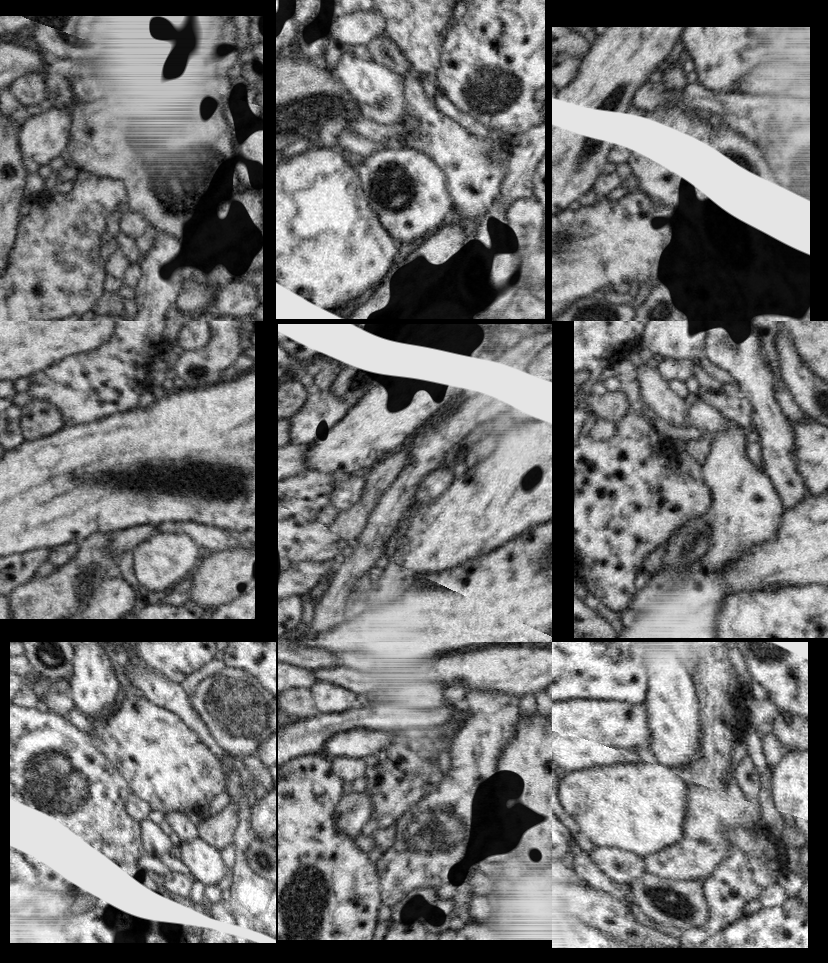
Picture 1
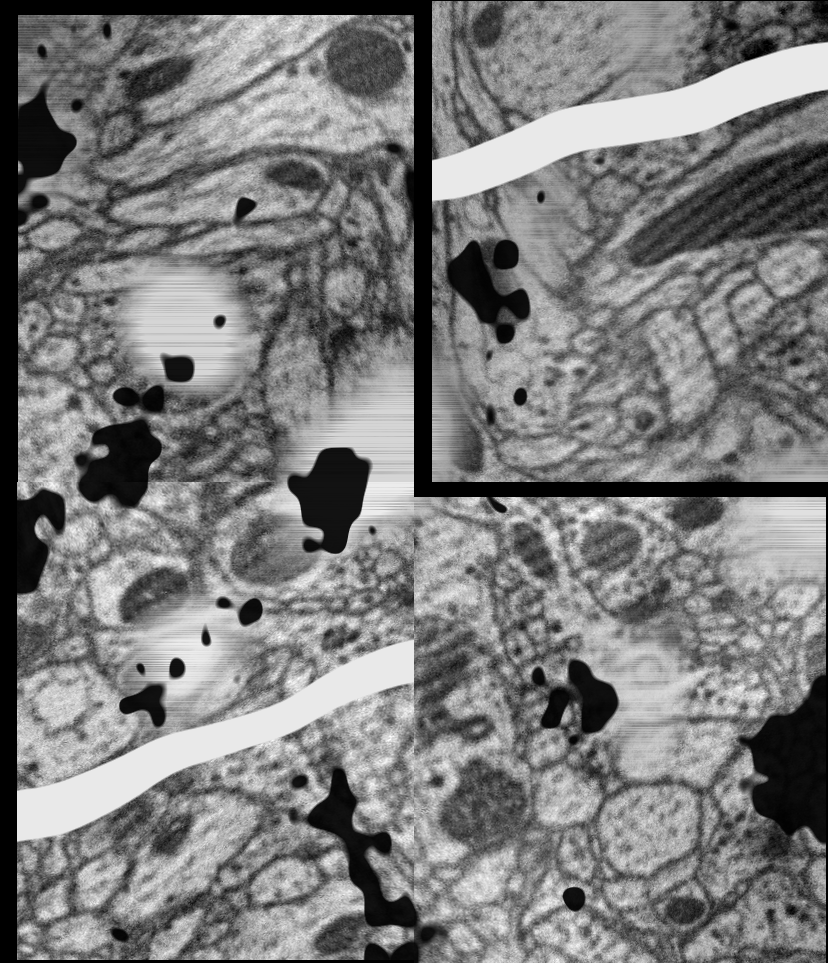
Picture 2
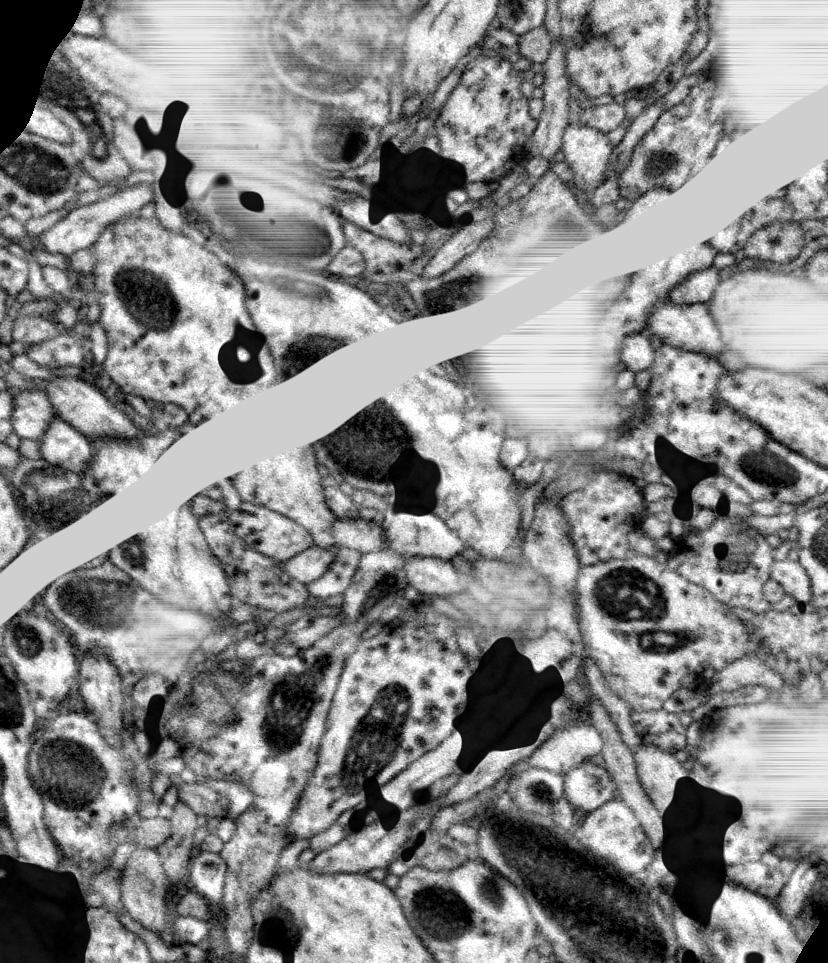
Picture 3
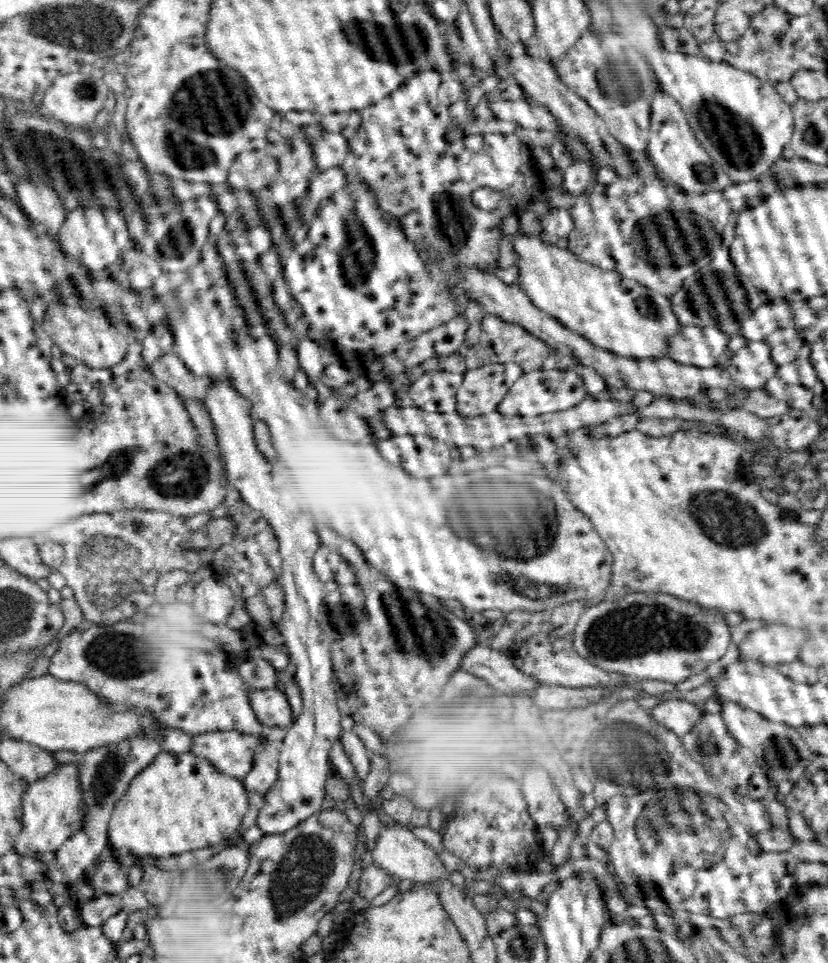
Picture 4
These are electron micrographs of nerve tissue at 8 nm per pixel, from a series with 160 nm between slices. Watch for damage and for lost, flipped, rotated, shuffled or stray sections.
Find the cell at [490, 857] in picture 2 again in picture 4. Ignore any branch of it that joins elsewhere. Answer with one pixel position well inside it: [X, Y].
[396, 851]

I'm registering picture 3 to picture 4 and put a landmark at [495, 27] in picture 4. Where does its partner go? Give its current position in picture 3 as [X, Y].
[152, 871]

